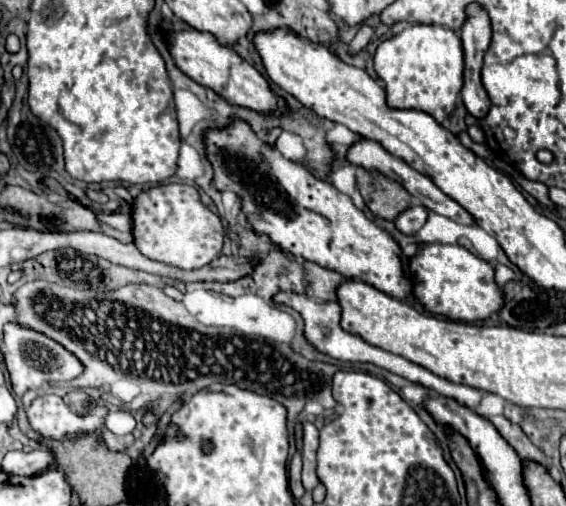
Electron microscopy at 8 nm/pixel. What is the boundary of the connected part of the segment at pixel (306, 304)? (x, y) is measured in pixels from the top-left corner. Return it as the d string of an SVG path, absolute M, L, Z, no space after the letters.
M276 293L272 297L274 303L282 303L286 307L292 307L294 311L298 311L304 319L304 337L306 341L320 353L332 357L332 359L338 359L338 361L360 361L360 363L374 363L386 371L392 371L412 383L420 383L424 385L426 389L432 389L434 393L438 395L444 395L444 397L452 397L456 401L460 401L462 405L470 407L470 409L476 409L480 399L482 399L482 391L480 389L474 389L474 387L468 387L468 385L460 385L460 383L452 383L452 381L446 381L434 373L430 373L428 369L400 357L400 355L394 355L394 353L388 353L380 347L374 347L374 345L368 345L366 341L362 341L362 337L358 337L356 333L346 333L342 327L340 327L340 305L336 301L326 301L326 303L316 303L312 301L306 293Z

